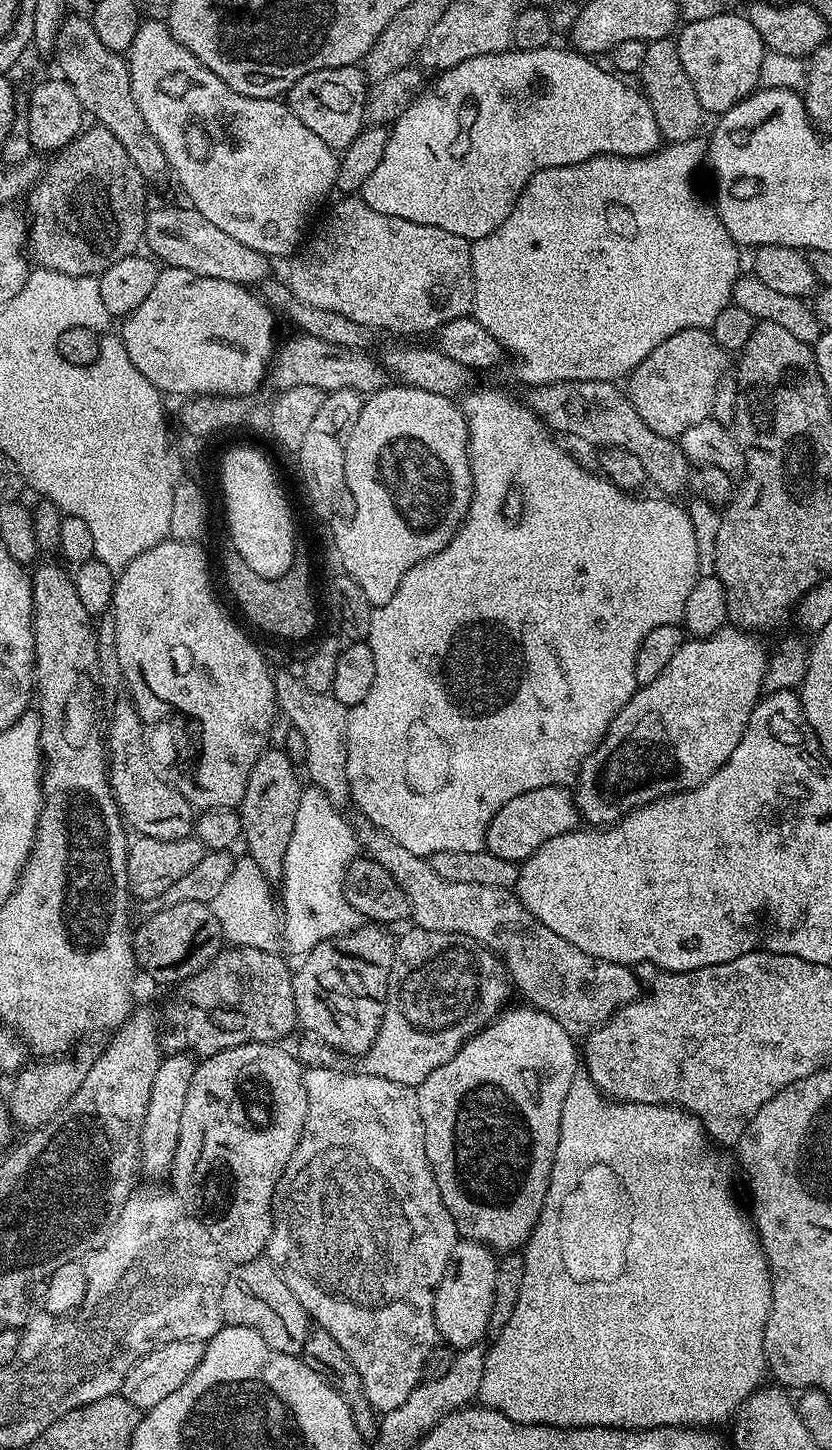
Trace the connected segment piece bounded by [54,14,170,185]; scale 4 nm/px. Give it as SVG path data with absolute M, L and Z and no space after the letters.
M75 14L64 17L60 27L60 37L56 39L54 59L60 63L63 79L78 94L78 102L89 117L92 116L99 127L110 130L118 142L122 142L122 150L130 154L130 162L138 166L149 185L156 184L165 175L169 175L168 159L162 154L162 146L158 146L158 138L150 134L146 122L142 118L142 110L138 110L138 102L134 102L134 94L130 86L127 59L121 53L102 46L98 34L94 34L91 19Z

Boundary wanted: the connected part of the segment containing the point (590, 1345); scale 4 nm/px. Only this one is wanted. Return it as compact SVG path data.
M578 1074L574 1082L570 1082L570 1094L566 1094L566 1102L562 1102L562 1118L560 1119L560 1133L556 1143L554 1162L550 1170L550 1182L546 1190L546 1198L542 1202L542 1210L538 1222L534 1226L532 1236L522 1249L524 1257L524 1273L522 1274L522 1291L518 1294L518 1306L514 1306L514 1314L510 1314L510 1322L501 1332L495 1333L496 1340L487 1349L486 1370L482 1374L479 1403L485 1408L498 1410L506 1418L519 1424L549 1424L555 1428L626 1428L629 1430L643 1430L646 1428L683 1428L695 1426L701 1430L709 1426L716 1426L719 1420L727 1421L743 1404L744 1399L752 1395L766 1380L766 1361L764 1359L764 1331L772 1305L772 1275L768 1269L768 1259L760 1246L759 1236L756 1234L751 1219L732 1196L732 1172L724 1161L721 1149L706 1135L703 1124L697 1116L684 1109L667 1104L642 1104L639 1102L617 1102L609 1098L597 1088L596 1084L586 1074Z

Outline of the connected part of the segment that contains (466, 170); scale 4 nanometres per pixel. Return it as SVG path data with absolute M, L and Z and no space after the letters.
M549 46L542 50L509 50L507 52L495 52L494 54L478 54L478 58L468 58L466 62L458 62L458 66L448 68L439 73L435 78L436 85L425 87L424 91L417 96L416 101L406 109L403 114L394 121L388 133L386 142L386 154L382 154L382 162L366 178L366 186L362 189L362 199L370 210L378 210L378 214L406 218L410 222L418 222L426 226L438 226L450 234L458 234L469 242L486 238L514 210L522 190L528 184L528 179L536 172L558 166L570 166L586 162L591 156L650 156L661 147L662 137L658 130L658 122L654 122L654 110L650 102L645 98L639 87L631 88L623 84L621 77L615 71L607 67L599 68L595 59L581 54L567 47L556 48Z

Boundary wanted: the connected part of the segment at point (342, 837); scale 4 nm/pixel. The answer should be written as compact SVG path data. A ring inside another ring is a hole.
M308 786L301 791L282 881L284 944L296 958L307 956L318 942L344 936L358 926L354 906L350 906L344 897L345 870L357 857L358 840L355 829L342 820L339 812L320 788Z

